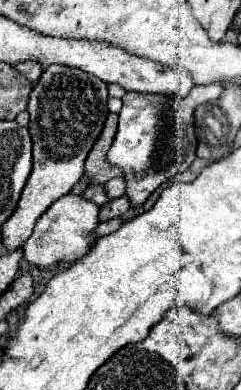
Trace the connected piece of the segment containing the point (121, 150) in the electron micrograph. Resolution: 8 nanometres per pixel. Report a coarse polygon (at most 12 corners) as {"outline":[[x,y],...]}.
{"outline":[[126,93],[108,161],[124,171],[132,207],[196,159],[186,99]]}

